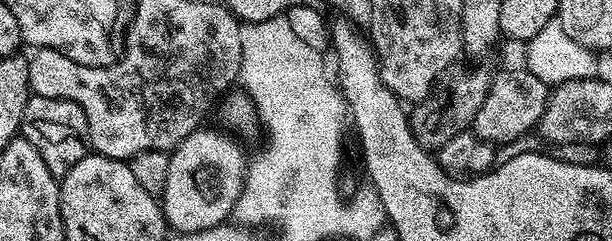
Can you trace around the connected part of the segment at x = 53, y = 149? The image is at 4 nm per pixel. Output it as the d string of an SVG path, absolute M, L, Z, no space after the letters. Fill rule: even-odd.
M40 93L31 94L28 105L24 105L21 138L36 145L36 153L44 157L44 165L55 177L61 177L86 155L91 154L90 130L88 117L84 117L84 109L67 99L44 97Z

